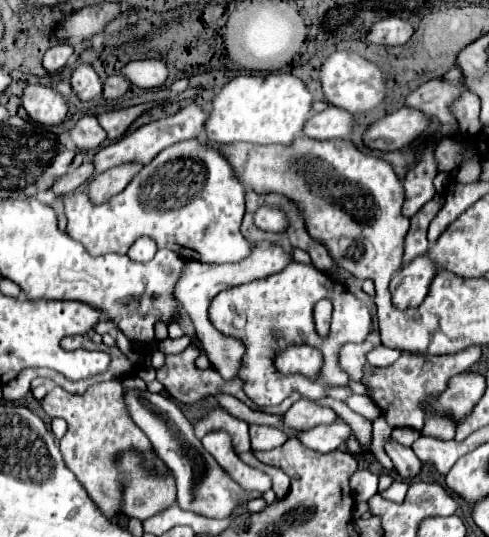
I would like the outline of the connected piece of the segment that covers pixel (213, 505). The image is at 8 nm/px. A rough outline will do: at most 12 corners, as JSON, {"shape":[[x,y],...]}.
{"shape":[[125,390],[173,470],[177,504],[223,520],[257,496],[217,464],[173,400]]}

